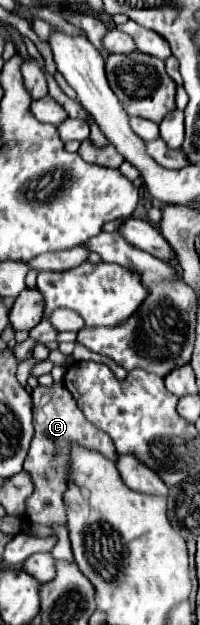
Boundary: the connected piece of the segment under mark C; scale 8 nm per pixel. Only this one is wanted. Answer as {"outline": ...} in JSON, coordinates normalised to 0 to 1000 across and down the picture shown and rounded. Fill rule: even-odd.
{"outline":[[[275,611],[255,621],[185,618],[155,630],[165,637],[165,682],[175,682],[175,698],[135,726],[135,736],[115,742],[115,752],[155,758],[165,768],[165,790],[135,797],[135,816],[125,826],[145,829],[155,838],[215,838],[215,842],[335,842],[325,829],[325,803],[315,790],[345,778],[345,762],[355,762],[355,720],[365,714],[405,714],[435,720],[485,720],[525,733],[585,739],[585,720],[565,717],[555,701],[485,688],[465,678],[425,672],[405,656],[385,653],[385,643],[345,630],[345,624],[305,614]]]}

